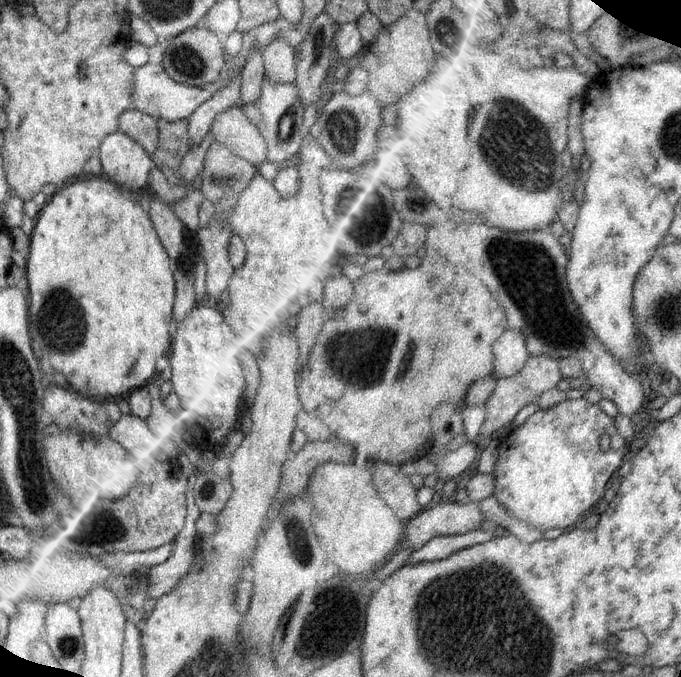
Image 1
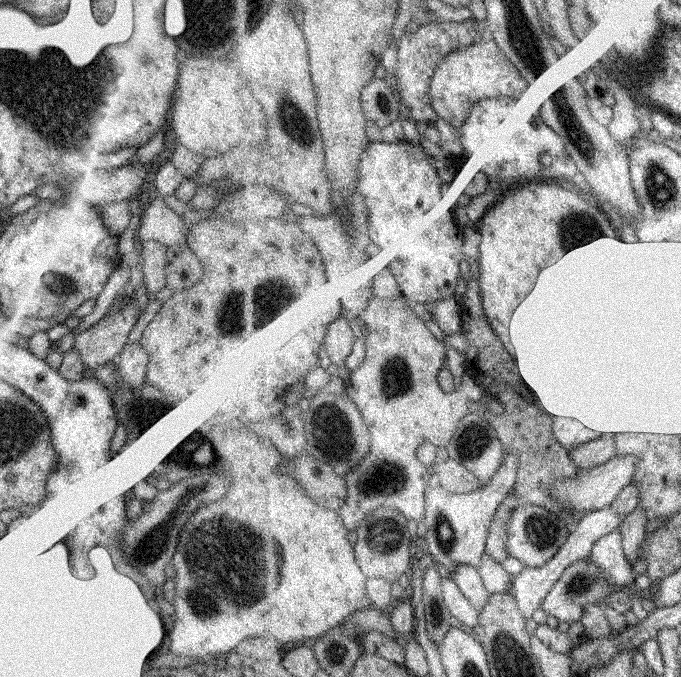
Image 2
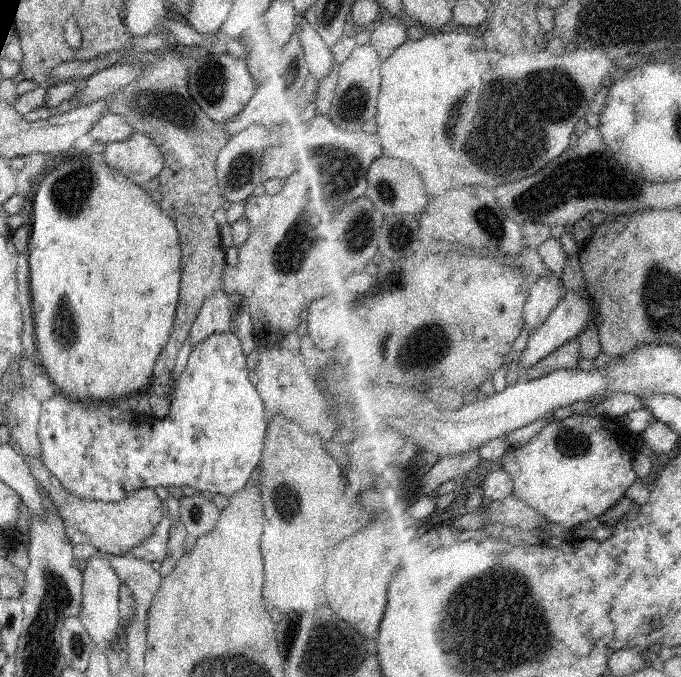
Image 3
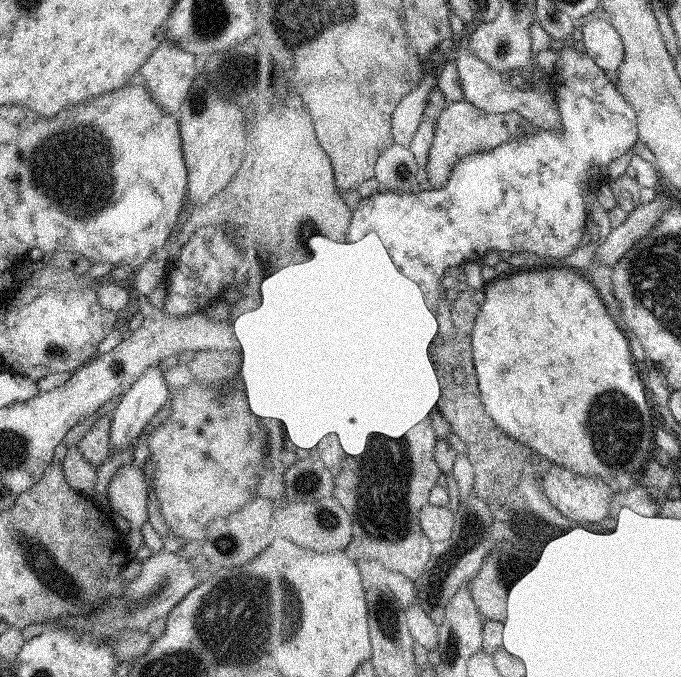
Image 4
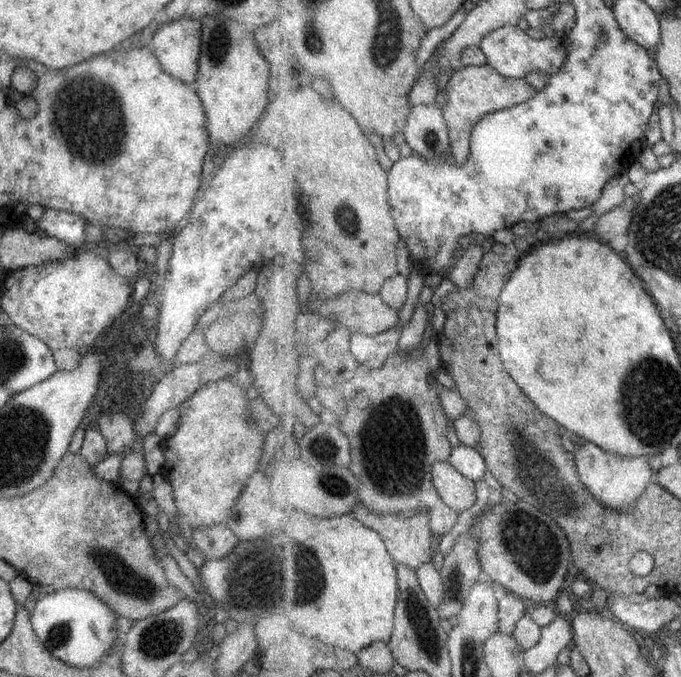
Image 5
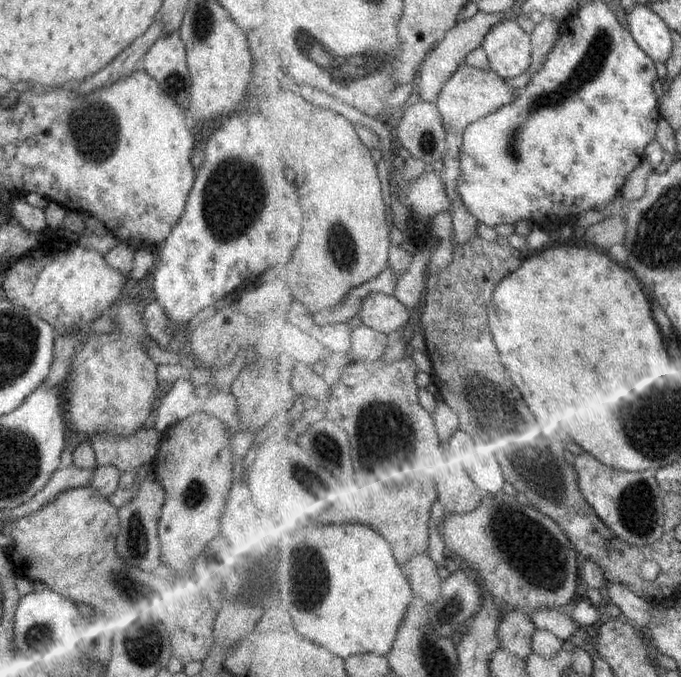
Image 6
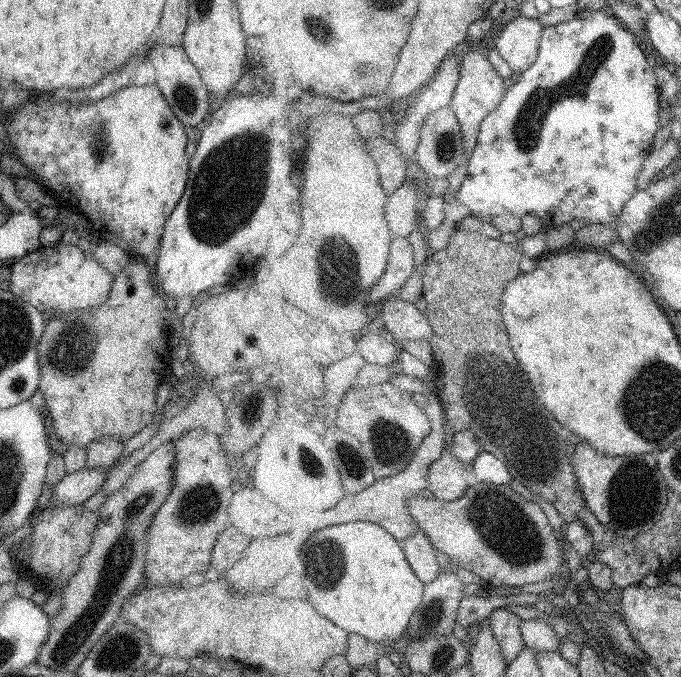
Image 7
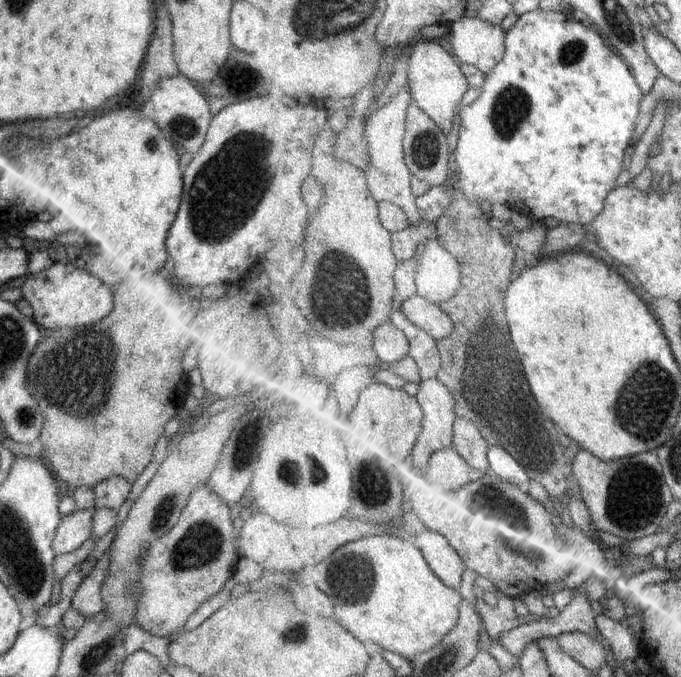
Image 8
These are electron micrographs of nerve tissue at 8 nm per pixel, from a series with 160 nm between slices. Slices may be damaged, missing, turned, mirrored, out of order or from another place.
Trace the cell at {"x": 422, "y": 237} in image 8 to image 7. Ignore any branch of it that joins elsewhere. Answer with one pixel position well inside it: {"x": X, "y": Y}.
{"x": 403, "y": 265}

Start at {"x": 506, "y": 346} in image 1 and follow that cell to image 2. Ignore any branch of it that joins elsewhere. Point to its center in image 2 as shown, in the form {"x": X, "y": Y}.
{"x": 132, "y": 361}

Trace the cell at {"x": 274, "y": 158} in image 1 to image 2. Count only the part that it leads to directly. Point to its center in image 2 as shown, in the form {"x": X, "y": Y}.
{"x": 459, "y": 525}

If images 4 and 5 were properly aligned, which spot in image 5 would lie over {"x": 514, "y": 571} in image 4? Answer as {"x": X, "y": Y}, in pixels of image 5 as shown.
{"x": 533, "y": 536}

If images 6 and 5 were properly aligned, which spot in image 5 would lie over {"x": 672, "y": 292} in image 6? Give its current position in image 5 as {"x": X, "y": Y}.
{"x": 668, "y": 285}

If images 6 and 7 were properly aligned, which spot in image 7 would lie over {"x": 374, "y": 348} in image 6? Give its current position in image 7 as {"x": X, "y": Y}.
{"x": 377, "y": 356}

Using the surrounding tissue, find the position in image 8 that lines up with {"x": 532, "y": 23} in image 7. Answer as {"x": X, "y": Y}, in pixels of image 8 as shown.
{"x": 504, "y": 22}

